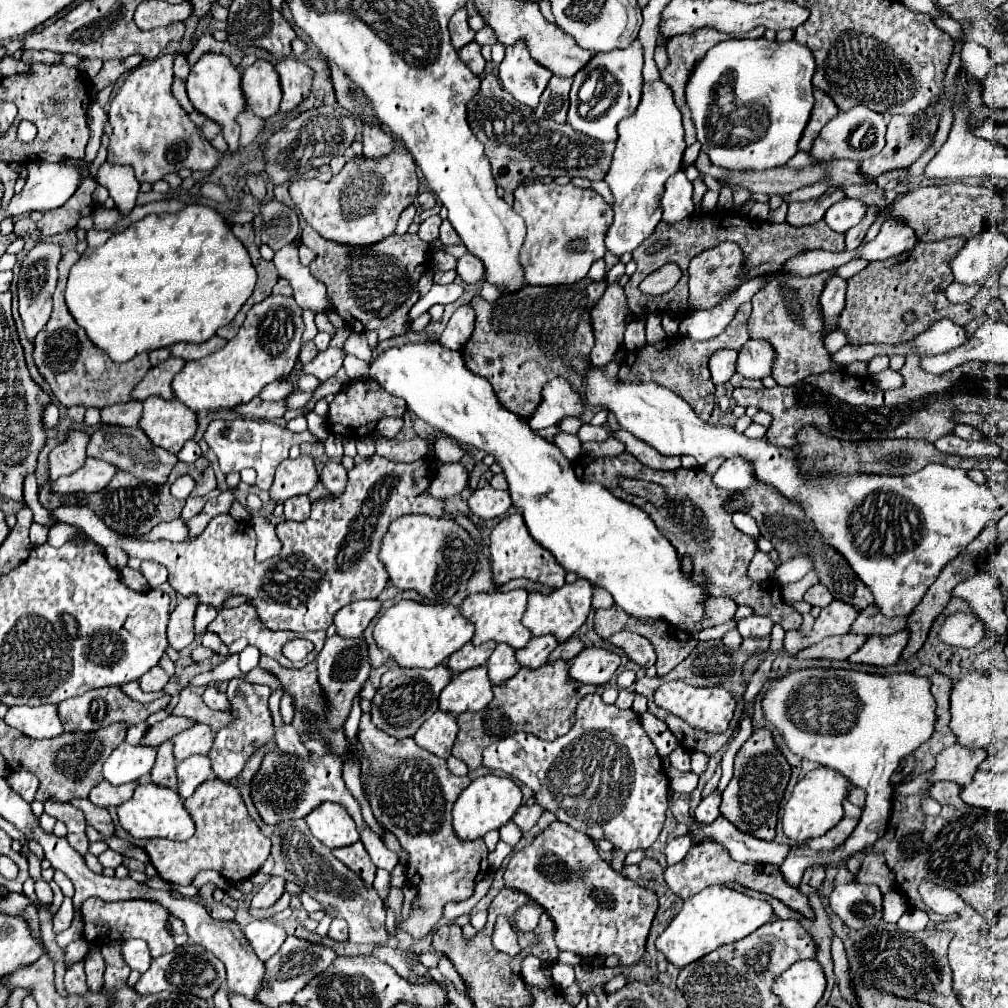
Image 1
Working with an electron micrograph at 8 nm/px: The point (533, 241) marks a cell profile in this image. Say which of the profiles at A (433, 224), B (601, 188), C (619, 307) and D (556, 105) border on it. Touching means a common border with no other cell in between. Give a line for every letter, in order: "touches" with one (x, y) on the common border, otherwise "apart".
A: apart
B: touches (601, 196)
C: apart
D: apart

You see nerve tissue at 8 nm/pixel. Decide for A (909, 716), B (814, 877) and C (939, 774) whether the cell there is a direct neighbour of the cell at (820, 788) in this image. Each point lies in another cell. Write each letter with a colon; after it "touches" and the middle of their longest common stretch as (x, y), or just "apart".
A: touches (839, 773)
B: apart
C: apart

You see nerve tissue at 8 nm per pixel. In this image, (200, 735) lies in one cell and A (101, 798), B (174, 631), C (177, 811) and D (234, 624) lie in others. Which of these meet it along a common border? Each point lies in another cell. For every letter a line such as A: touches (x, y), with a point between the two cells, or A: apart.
A: apart
B: apart
C: apart
D: apart

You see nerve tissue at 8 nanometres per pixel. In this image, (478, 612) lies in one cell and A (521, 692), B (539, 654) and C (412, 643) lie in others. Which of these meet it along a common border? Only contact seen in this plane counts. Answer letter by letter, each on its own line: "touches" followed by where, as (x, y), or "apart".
A: apart
B: touches (525, 644)
C: touches (468, 621)

